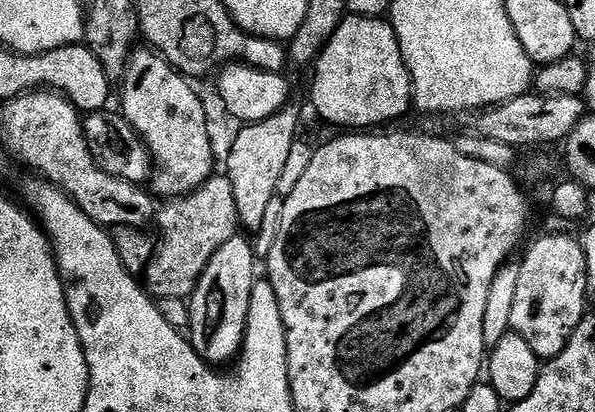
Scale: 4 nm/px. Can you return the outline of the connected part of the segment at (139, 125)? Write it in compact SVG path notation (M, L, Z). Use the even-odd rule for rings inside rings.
M146 50L132 51L131 58L127 60L127 69L121 80L121 114L141 136L151 155L153 170L149 180L150 190L156 196L164 195L162 198L170 201L196 191L206 179L211 178L216 170L215 151L211 148L207 111L198 93L191 88L187 80L190 78L176 71L158 51Z

